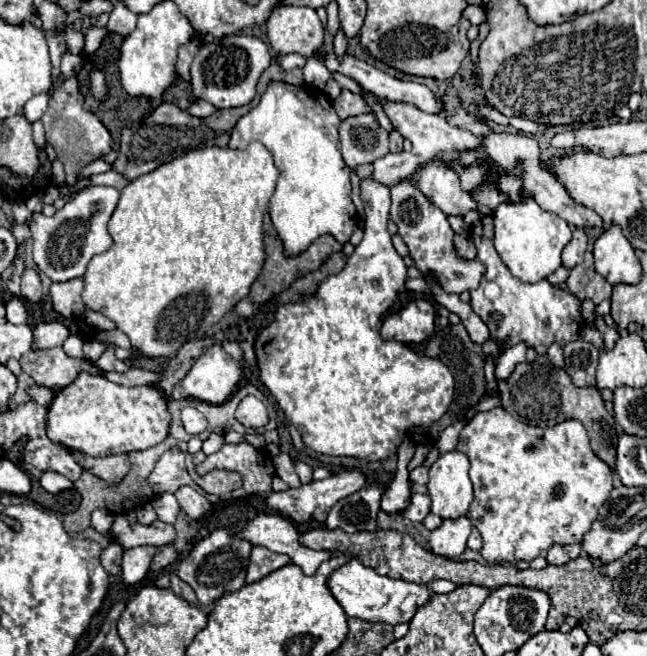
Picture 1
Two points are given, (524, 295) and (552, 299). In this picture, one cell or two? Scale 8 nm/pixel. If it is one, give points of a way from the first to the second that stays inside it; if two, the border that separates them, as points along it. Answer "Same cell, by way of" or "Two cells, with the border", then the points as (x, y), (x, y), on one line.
Same cell, by way of (538, 302)

